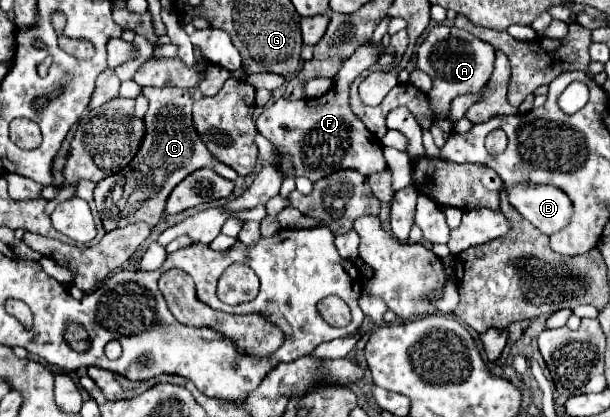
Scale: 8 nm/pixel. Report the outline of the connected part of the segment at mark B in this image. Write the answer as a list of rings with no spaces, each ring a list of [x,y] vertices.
[[[512,184],[506,186],[506,194],[510,206],[544,234],[562,230],[572,216],[572,202],[560,188]]]

